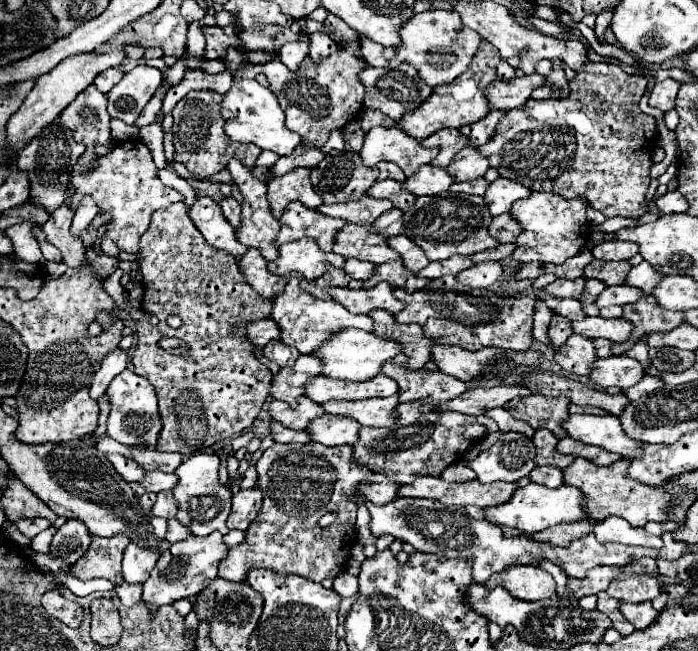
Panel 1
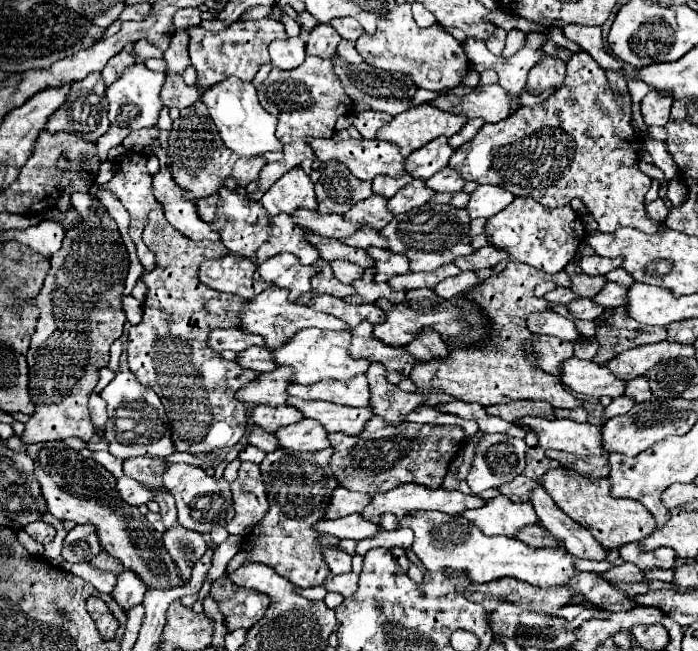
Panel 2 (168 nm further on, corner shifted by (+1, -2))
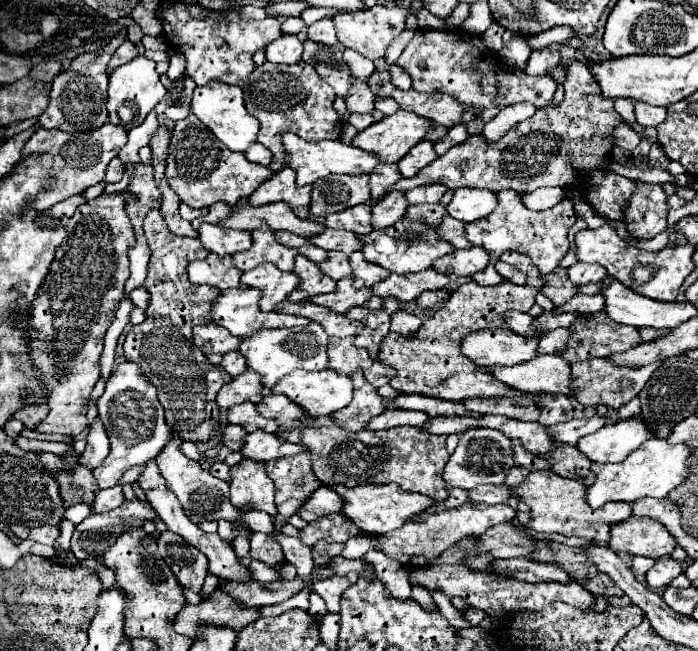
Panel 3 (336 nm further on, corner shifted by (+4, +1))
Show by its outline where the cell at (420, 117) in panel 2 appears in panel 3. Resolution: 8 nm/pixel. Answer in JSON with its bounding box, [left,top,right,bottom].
[352,110,434,162]

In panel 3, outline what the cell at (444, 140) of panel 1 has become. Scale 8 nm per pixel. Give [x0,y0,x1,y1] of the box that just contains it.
[398,140,438,178]

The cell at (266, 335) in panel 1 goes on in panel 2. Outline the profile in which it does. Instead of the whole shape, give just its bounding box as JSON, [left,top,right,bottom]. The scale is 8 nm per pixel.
[207,327,265,353]

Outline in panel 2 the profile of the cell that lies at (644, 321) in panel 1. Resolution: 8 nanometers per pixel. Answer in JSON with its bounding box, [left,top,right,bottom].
[593,307,665,363]

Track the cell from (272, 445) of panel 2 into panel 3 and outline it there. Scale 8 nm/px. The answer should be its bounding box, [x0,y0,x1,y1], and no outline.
[222,426,246,450]

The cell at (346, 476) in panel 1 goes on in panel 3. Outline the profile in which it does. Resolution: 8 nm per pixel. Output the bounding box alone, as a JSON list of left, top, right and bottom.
[264,452,322,540]

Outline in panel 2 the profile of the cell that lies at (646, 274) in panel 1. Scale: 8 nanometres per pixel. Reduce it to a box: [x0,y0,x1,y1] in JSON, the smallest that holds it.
[593,283,625,309]

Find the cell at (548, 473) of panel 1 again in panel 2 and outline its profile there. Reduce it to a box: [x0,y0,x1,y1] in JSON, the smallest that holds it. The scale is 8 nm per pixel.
[497,475,537,497]

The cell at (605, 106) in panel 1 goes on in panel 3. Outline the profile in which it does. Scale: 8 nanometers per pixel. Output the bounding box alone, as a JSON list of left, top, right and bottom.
[394,60,636,220]

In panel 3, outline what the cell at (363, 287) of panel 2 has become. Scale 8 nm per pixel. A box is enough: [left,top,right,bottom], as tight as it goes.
[310,276,384,314]

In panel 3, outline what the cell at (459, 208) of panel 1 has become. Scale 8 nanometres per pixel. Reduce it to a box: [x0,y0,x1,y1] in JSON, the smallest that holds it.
[360,218,454,274]

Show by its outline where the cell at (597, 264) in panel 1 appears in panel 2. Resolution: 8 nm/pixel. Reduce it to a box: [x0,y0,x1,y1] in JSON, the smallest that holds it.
[565,259,605,297]

